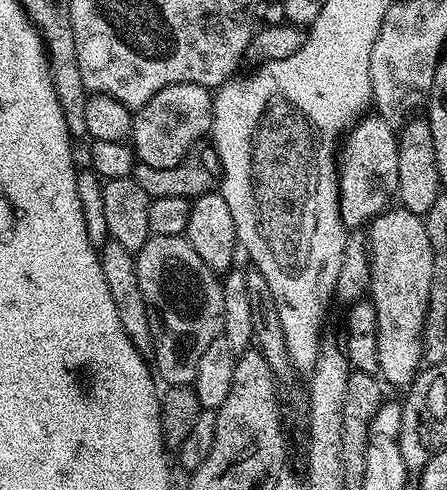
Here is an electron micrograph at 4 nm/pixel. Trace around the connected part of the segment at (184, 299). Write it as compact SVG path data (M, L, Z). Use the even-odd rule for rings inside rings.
M153 235L135 253L135 258L138 290L142 290L150 318L155 371L165 385L195 385L202 353L224 331L221 277L194 254L194 246L183 235Z

